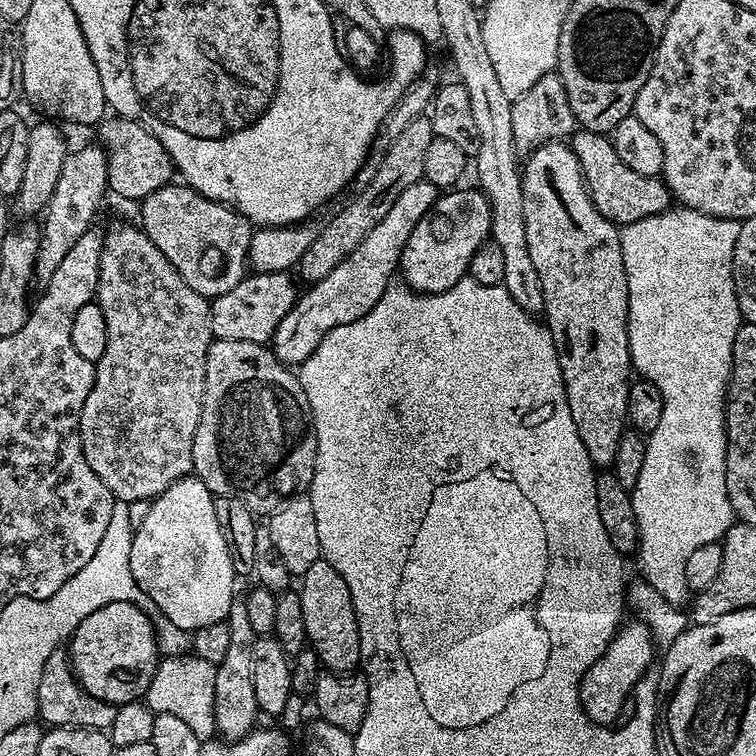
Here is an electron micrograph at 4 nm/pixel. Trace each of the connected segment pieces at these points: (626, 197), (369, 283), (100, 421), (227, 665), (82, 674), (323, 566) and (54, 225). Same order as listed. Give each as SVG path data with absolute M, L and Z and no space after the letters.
M580 130L571 137L572 153L578 158L588 187L590 198L598 210L612 224L623 226L648 218L658 212L667 212L670 207L670 193L660 176L643 176L630 170L614 150L611 139L599 132Z
M429 180L414 182L407 190L402 190L402 195L390 206L390 211L382 217L382 222L326 274L326 278L315 281L308 293L297 299L296 305L289 310L286 318L278 322L278 330L274 330L270 347L273 354L281 363L289 366L299 366L304 363L314 350L318 350L318 342L330 330L338 326L346 326L350 322L358 322L382 298L388 285L393 283L400 267L400 255L406 246L406 238L422 222L422 218L434 206L438 190Z
M120 224L109 232L103 233L104 245L102 246L102 258L98 270L98 286L96 287L95 303L99 304L103 316L106 318L106 350L102 358L95 361L96 377L92 383L90 394L82 406L80 415L80 445L84 451L86 462L90 462L90 470L98 474L98 478L110 490L113 497L120 502L133 502L132 500L144 500L151 502L160 496L174 482L178 482L183 476L192 472L192 439L198 430L198 418L202 414L202 398L204 397L204 379L206 378L206 358L208 348L214 339L210 326L210 304L202 294L198 294L166 262L166 254L150 242L150 238L139 227L131 228L128 224Z
M242 600L233 601L226 621L230 630L229 649L217 665L214 678L214 722L215 731L225 741L241 740L247 732L257 727L258 709L254 698L254 678L251 678L251 651L256 639L255 632L247 621L246 606Z
M129 601L110 602L78 622L66 644L76 680L94 698L117 706L139 701L156 673L158 653L150 618Z
M321 558L299 577L298 584L308 644L316 652L321 665L330 672L355 673L361 667L360 635L358 618L354 614L354 602L350 598L350 586L346 586L346 578L342 578L342 574L338 574L338 570L330 566L330 562Z
M95 143L88 144L85 148L69 151L66 162L62 162L62 174L58 174L58 186L54 190L54 194L50 198L47 208L42 213L44 224L39 225L40 245L38 246L38 254L36 255L36 271L35 279L41 285L48 284L50 277L54 275L54 270L58 270L62 258L66 258L66 254L74 246L74 242L78 242L78 238L82 238L82 234L86 234L93 227L92 219L96 216L96 211L100 208L100 203L104 200L104 192L109 191L108 187L108 156L104 153L103 148Z

